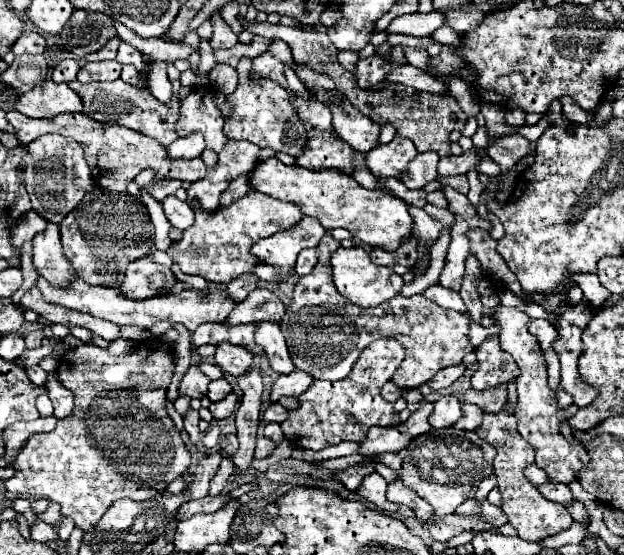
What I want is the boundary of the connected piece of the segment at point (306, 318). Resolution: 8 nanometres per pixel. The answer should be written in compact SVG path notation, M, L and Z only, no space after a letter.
M330 232L322 236L322 244L316 246L318 264L310 276L298 278L292 304L280 320L292 362L298 370L312 374L314 380L342 380L370 342L388 336L406 348L406 358L395 371L392 382L402 390L410 390L430 382L438 370L460 364L462 358L474 350L466 336L470 322L468 314L440 308L424 296L404 298L398 294L378 308L358 308L350 304L332 286L330 254L336 252L338 246L340 242L334 240Z

